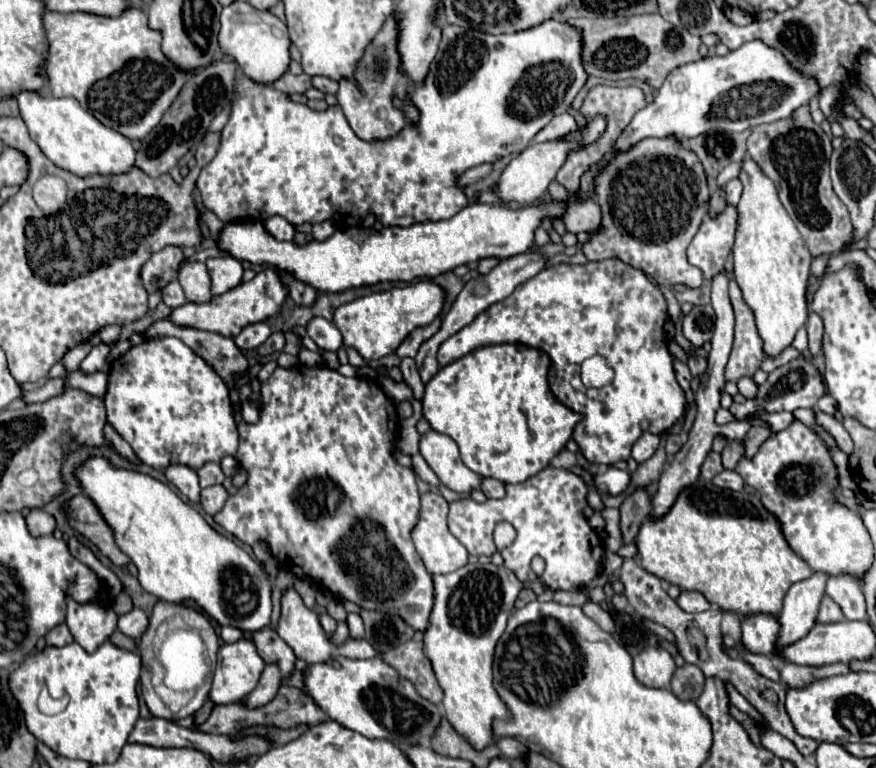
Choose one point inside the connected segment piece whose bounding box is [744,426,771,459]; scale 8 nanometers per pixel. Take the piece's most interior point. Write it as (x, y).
(757, 435)

